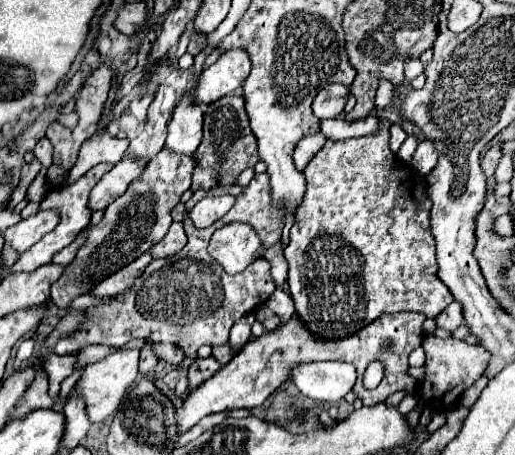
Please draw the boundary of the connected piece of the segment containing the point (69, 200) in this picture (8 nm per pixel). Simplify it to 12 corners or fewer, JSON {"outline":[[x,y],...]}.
{"outline":[[100,163],[76,183],[52,189],[40,209],[60,223],[26,255],[18,271],[34,271],[90,223],[88,195],[112,169]]}

